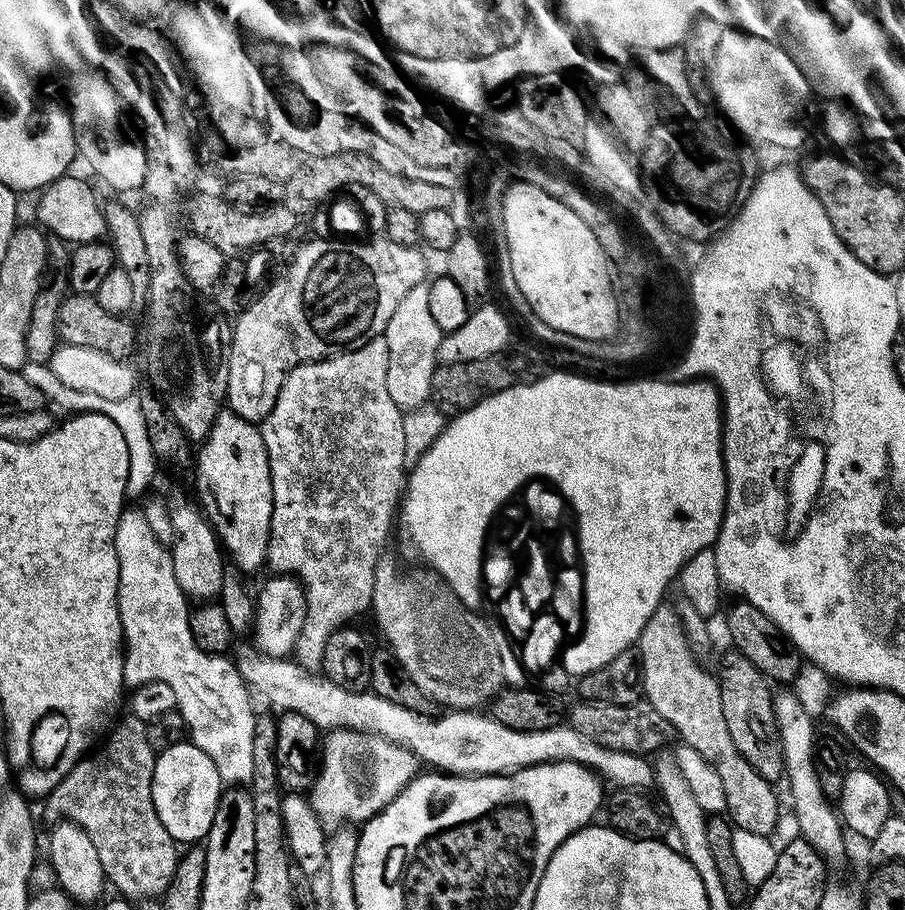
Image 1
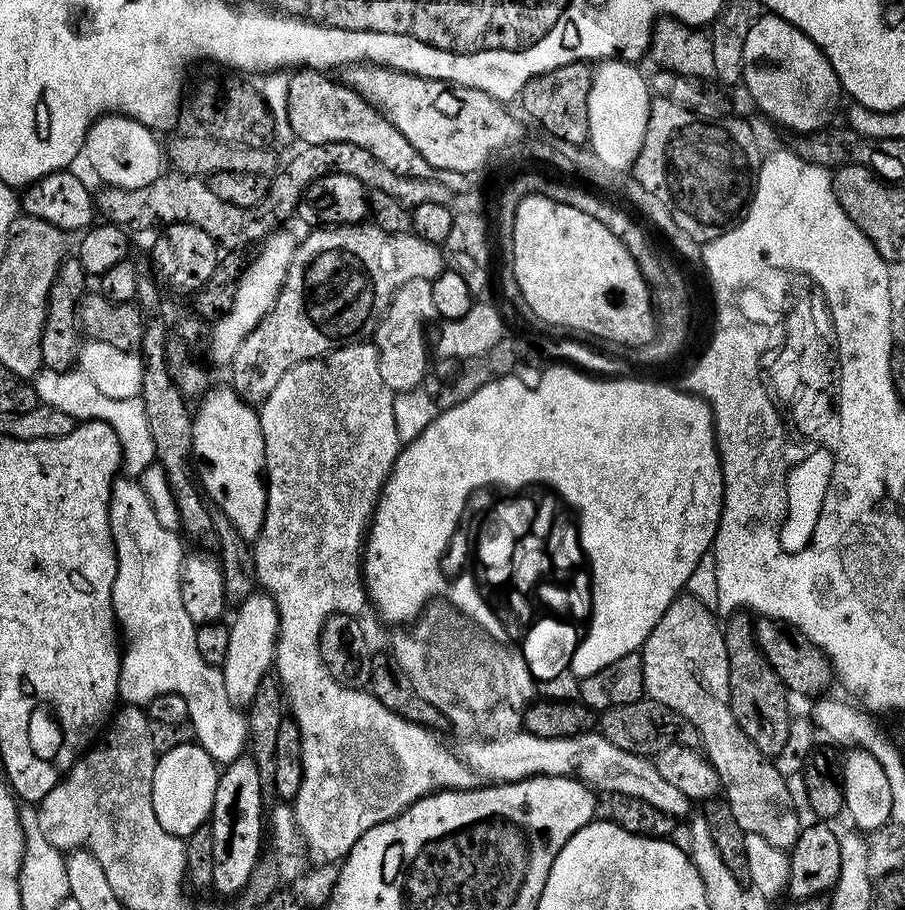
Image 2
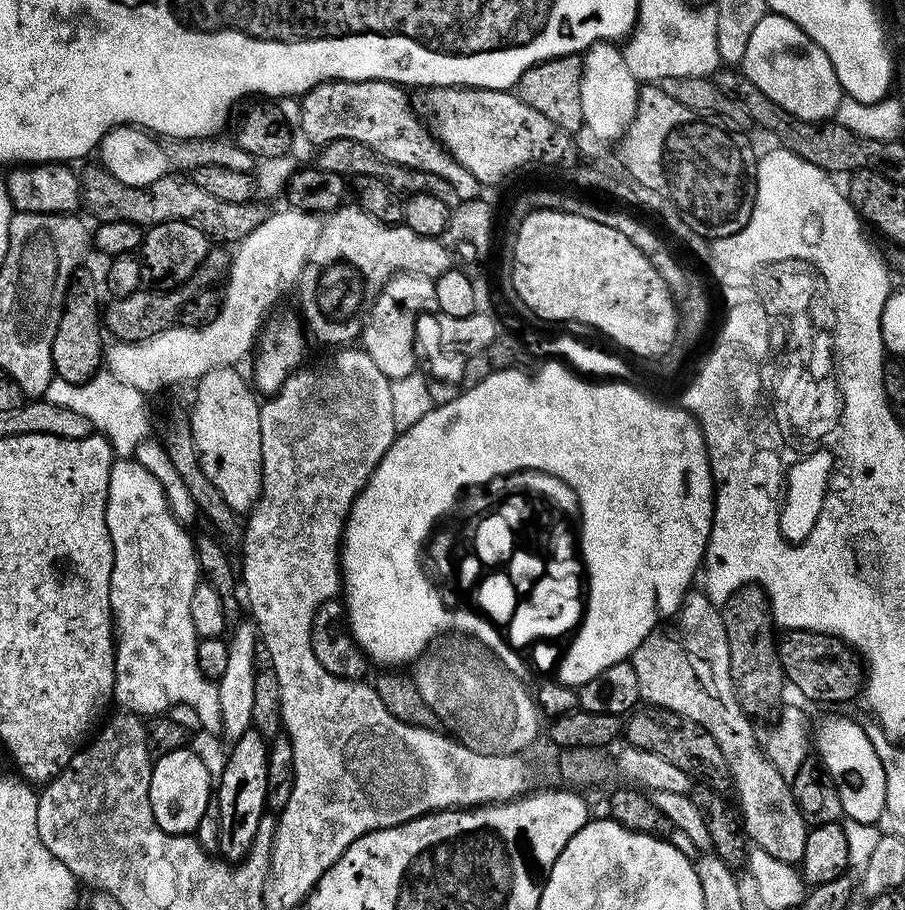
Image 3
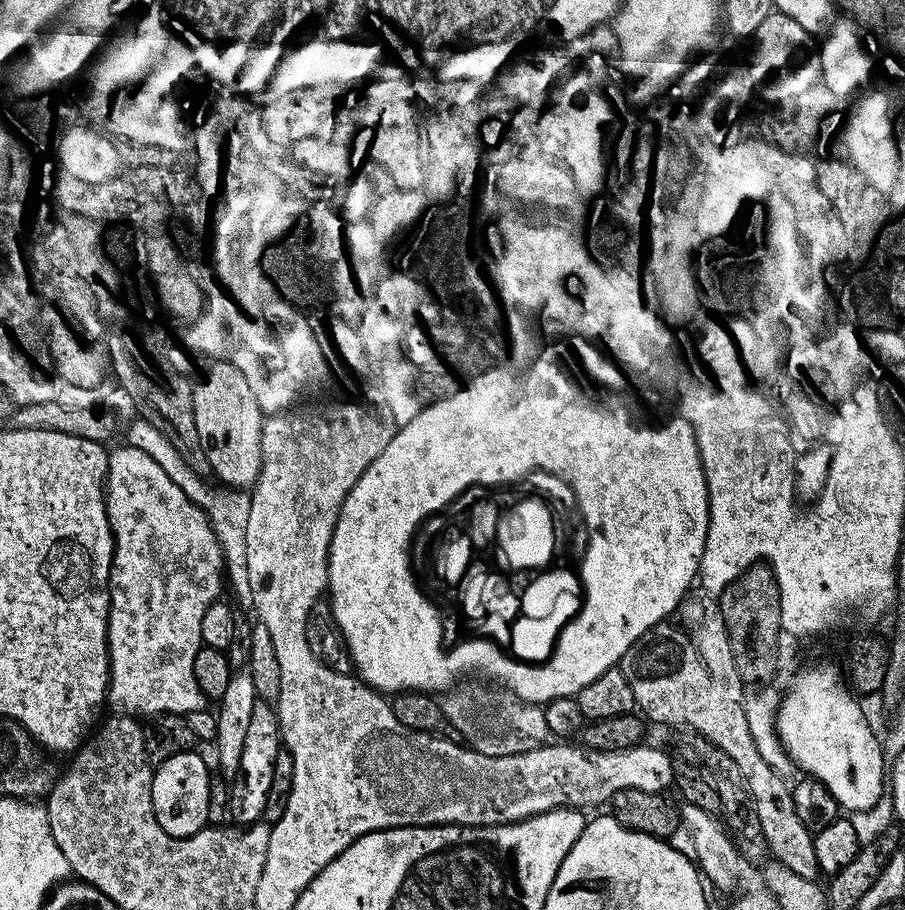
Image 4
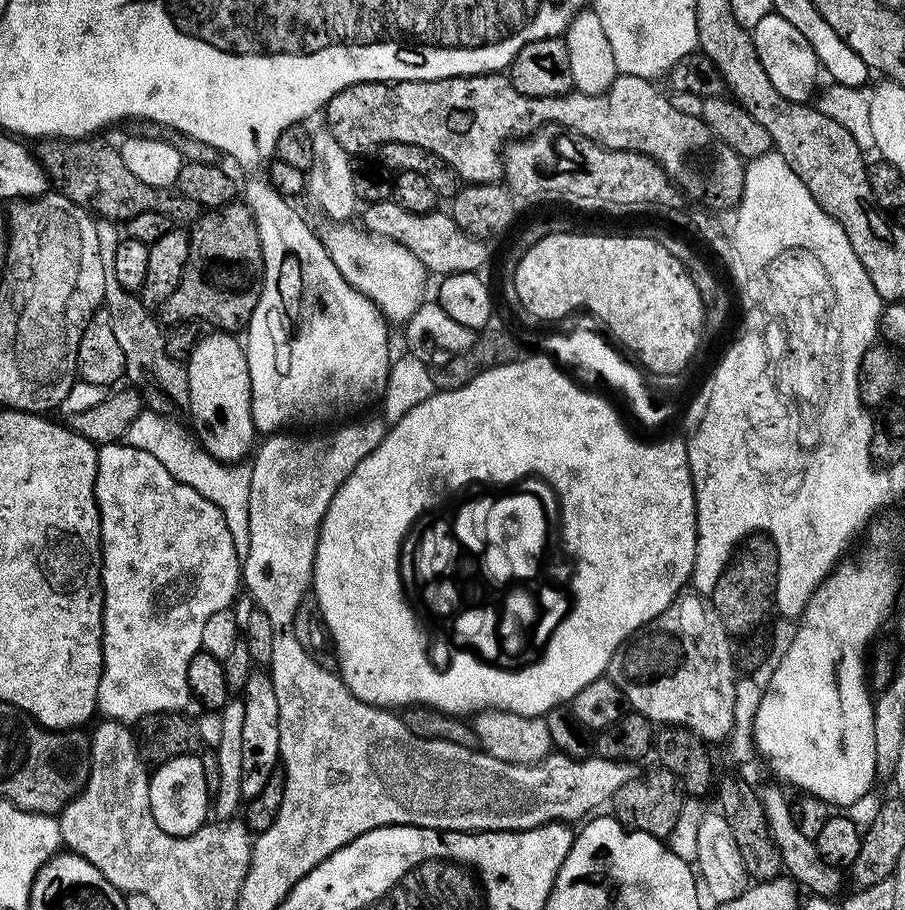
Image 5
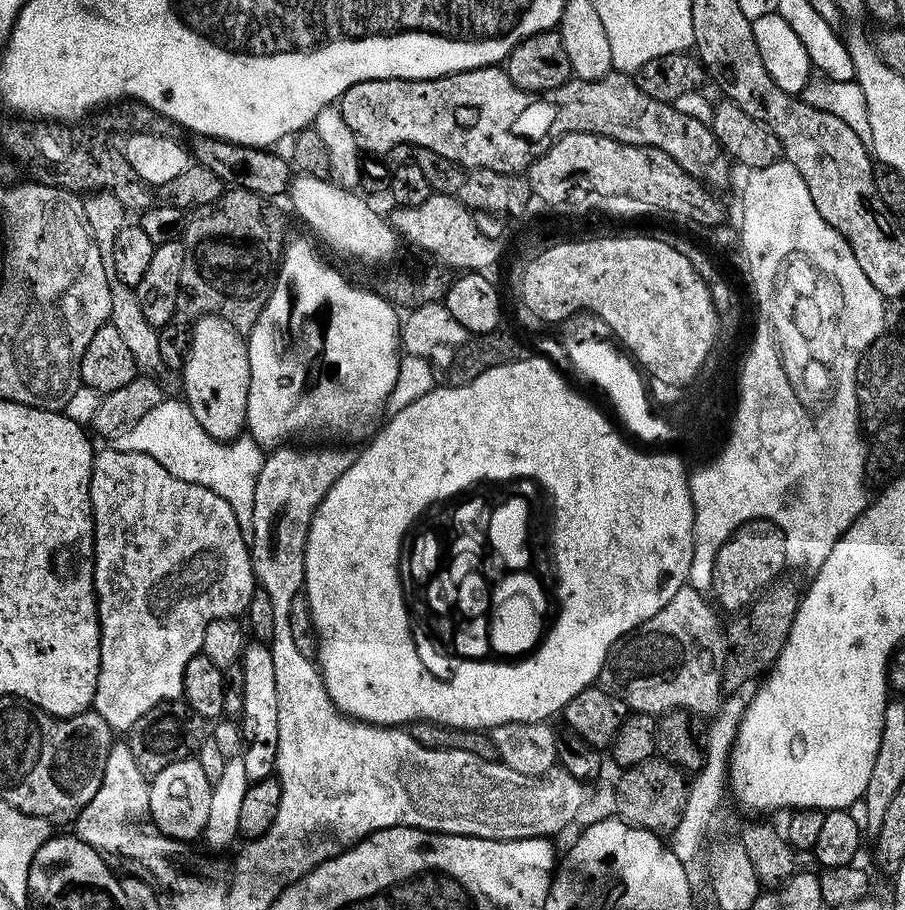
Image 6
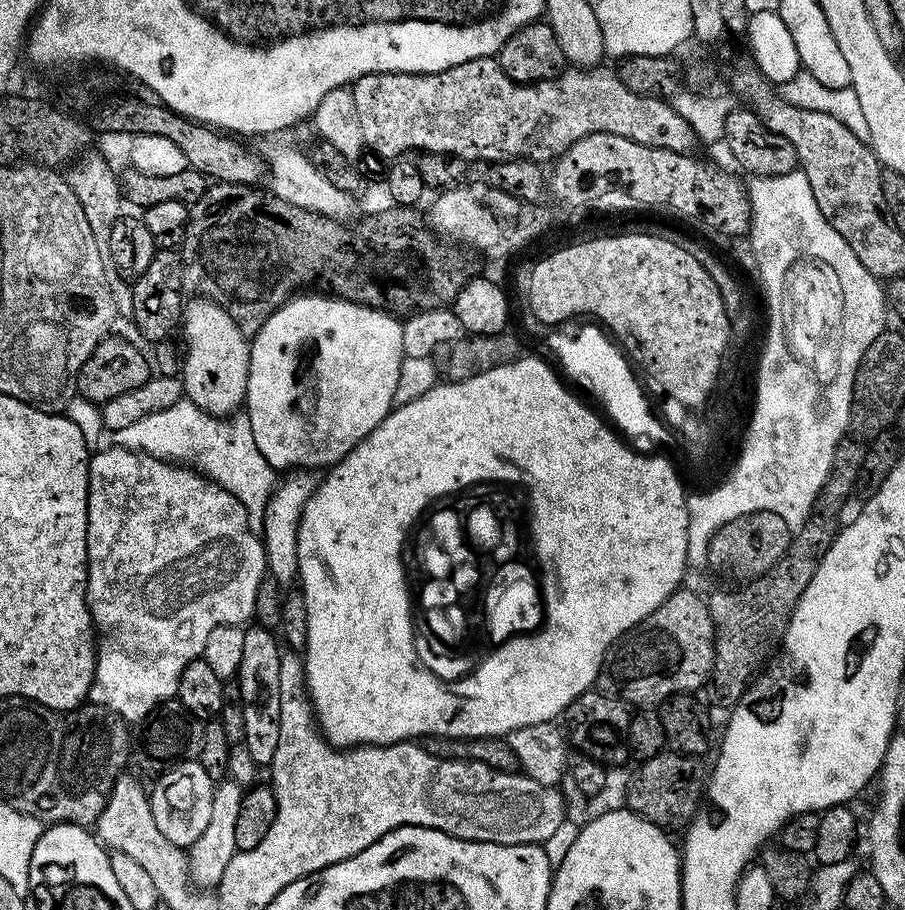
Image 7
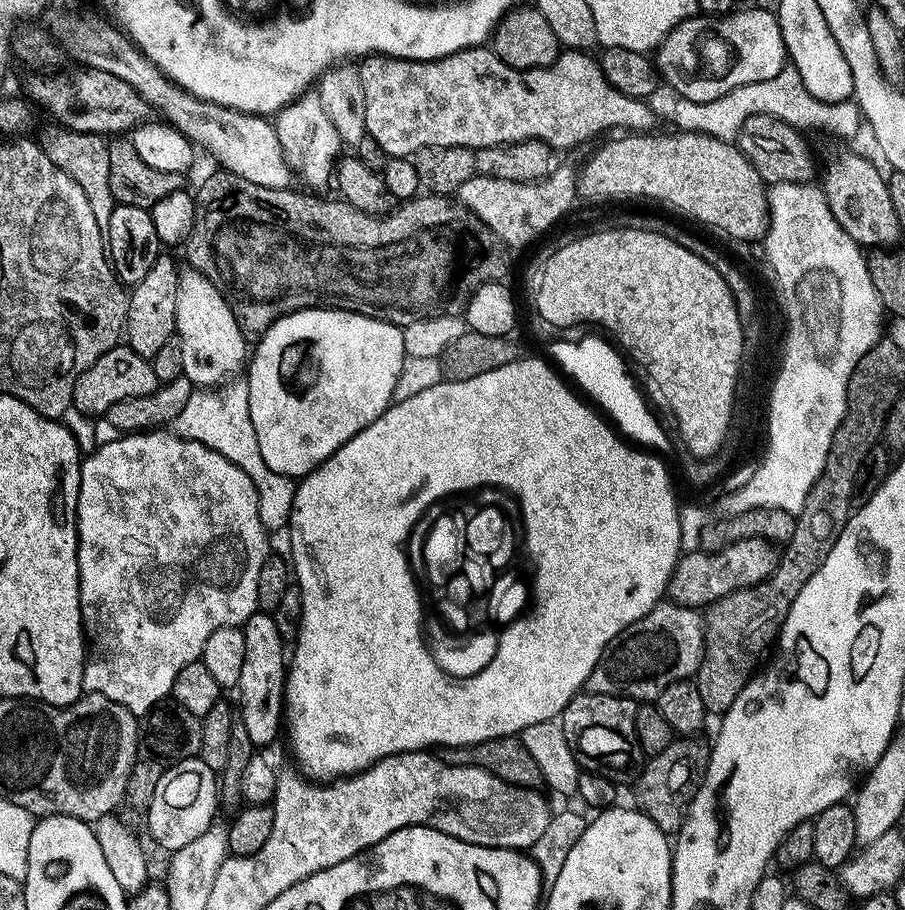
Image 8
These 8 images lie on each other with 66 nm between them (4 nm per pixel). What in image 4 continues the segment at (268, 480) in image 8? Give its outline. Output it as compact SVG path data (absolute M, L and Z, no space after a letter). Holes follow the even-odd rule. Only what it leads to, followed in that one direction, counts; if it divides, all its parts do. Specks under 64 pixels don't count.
M141 418L134 420L128 428L127 447L142 450L142 454L148 454L150 458L154 458L154 462L158 462L158 466L162 466L162 470L166 470L166 474L170 474L170 482L174 482L174 486L178 486L182 490L182 494L186 494L186 498L193 500L207 514L209 522L212 523L214 534L220 543L220 549L224 554L227 587L228 584L232 587L233 594L238 599L243 600L240 602L250 601L250 574L246 574L246 522L250 519L251 495L247 491L227 486L211 488L211 483L201 479L179 457L178 450L171 444L168 437L156 429L154 425L151 425L149 421Z

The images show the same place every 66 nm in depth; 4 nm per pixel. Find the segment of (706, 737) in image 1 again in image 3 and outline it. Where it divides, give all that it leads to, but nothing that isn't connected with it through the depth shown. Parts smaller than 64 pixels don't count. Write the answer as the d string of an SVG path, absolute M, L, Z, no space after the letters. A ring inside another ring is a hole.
M689 590L683 602L678 606L678 610L673 616L667 617L663 622L657 624L656 629L653 630L644 641L639 644L632 652L630 662L634 666L634 674L638 678L638 690L640 691L640 700L645 705L651 706L656 710L663 710L666 712L677 712L686 718L690 718L698 726L702 726L710 734L710 738L714 738L714 742L718 742L718 750L722 750L722 755L726 757L726 764L730 766L730 774L732 775L732 788L736 792L736 800L740 803L740 810L738 806L738 816L742 821L742 831L749 841L755 847L761 848L773 858L778 858L778 862L786 862L793 866L799 865L800 859L804 856L806 850L806 838L808 837L810 827L803 820L800 813L799 806L796 804L795 794L792 792L792 785L787 784L778 770L775 769L772 762L768 760L768 756L762 747L761 739L757 736L754 729L752 729L753 721L749 715L744 712L742 706L736 701L734 683L731 682L730 670L730 647L726 638L726 629L723 626L723 618L721 616L721 609L717 605L710 602L710 598L703 591Z

